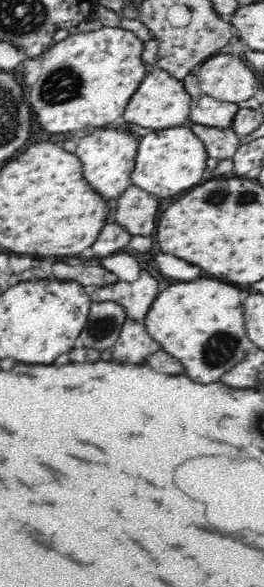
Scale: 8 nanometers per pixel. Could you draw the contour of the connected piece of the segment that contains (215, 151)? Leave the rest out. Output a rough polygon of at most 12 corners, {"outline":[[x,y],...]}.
{"outline":[[189,126],[205,144],[208,157],[232,159],[240,136],[232,127]]}

